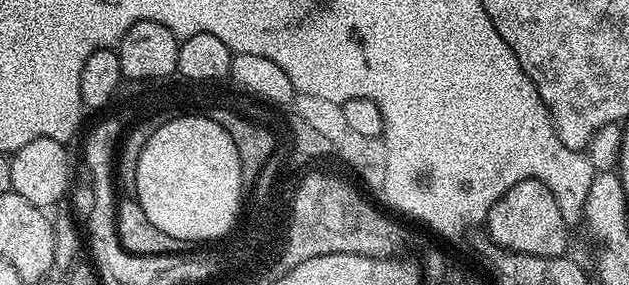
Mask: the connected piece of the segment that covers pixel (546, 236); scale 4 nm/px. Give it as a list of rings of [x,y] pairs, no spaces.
[[[520,181],[508,189],[491,207],[487,218],[487,235],[497,245],[512,253],[526,253],[540,257],[566,256],[569,233],[555,195],[543,187],[541,181]]]

